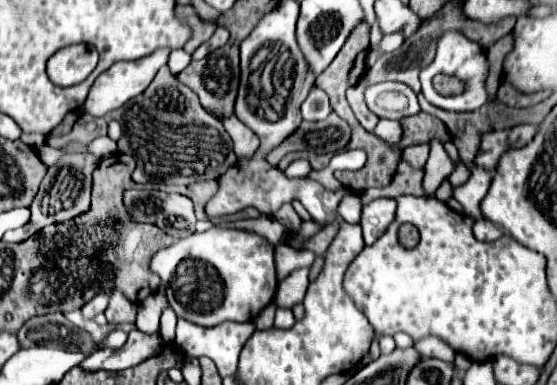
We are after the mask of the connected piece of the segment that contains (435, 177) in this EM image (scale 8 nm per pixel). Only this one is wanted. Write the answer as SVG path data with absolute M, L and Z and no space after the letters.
M432 140L430 144L430 158L428 164L424 168L424 190L432 196L436 192L436 188L456 170L456 162L450 160L450 156L446 154L444 146L440 144L440 140Z

